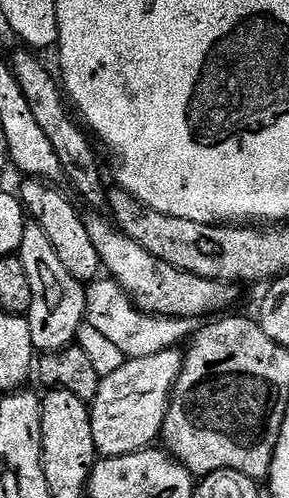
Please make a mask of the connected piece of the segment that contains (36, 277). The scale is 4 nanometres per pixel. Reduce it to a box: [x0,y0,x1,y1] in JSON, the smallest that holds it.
[22,254,87,353]

